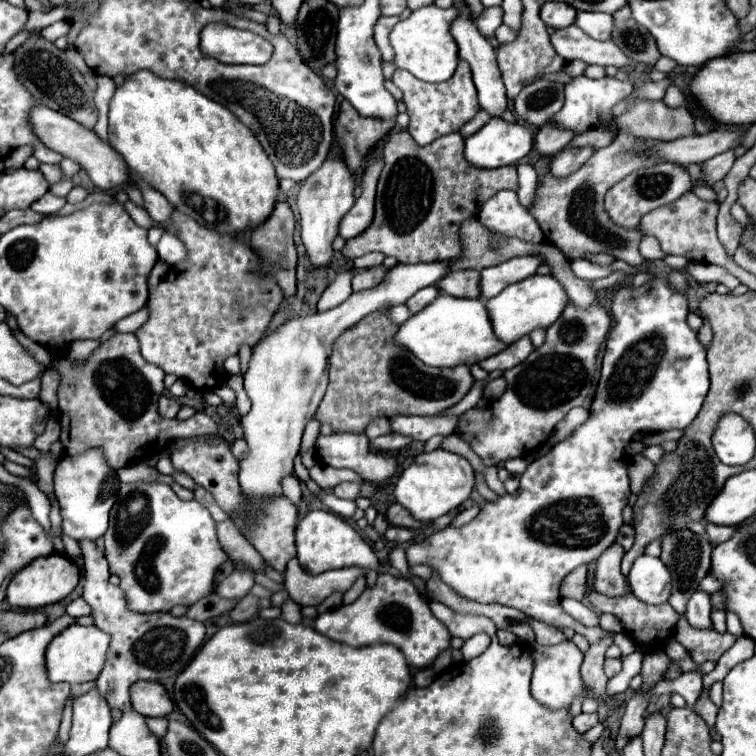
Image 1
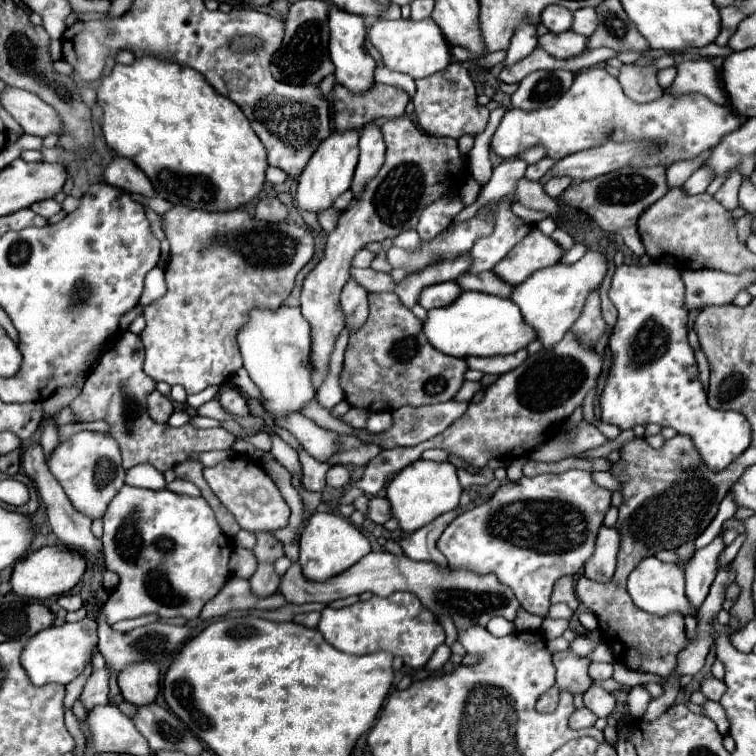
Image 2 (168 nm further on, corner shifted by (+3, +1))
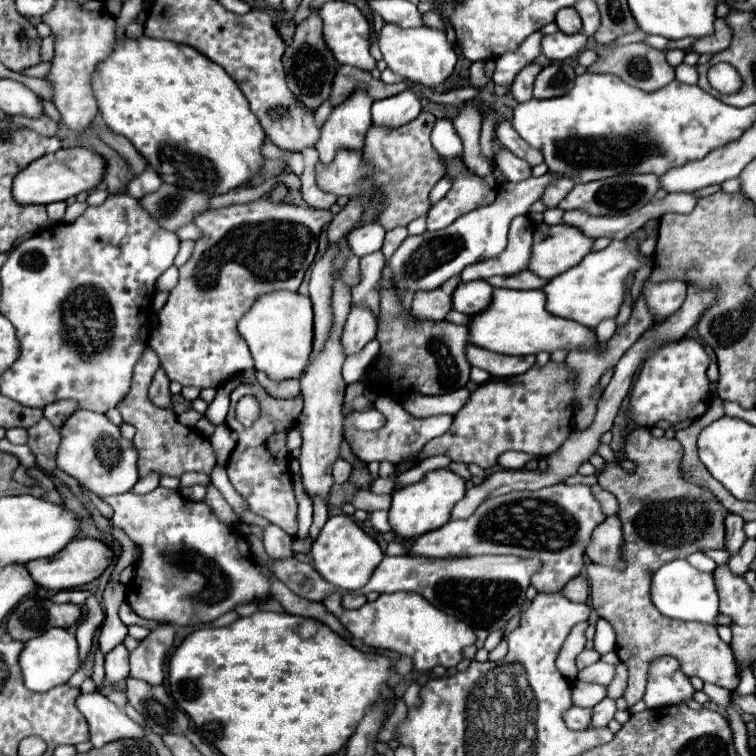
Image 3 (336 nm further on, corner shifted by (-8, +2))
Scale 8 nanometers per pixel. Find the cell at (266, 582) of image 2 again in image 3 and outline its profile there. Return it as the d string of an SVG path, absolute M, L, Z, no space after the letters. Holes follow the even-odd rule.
M268 524L264 528L262 542L264 542L268 556L272 556L272 558L292 556L292 536L288 536L282 528L278 528L274 524Z

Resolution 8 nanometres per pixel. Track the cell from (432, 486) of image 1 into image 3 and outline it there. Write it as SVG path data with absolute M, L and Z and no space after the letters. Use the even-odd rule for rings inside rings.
M448 468L428 472L420 482L410 484L402 490L396 490L392 494L392 506L388 514L388 522L392 526L392 532L400 538L418 538L426 532L432 532L440 526L444 526L450 520L450 512L454 504L466 494L466 484L460 476L450 472Z

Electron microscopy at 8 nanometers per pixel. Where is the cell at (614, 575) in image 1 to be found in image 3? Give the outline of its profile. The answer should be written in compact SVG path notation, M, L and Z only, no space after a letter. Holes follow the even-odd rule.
M606 516L606 520L594 528L586 554L596 564L616 568L624 566L624 560L620 558L620 542L622 542L620 520L616 516Z

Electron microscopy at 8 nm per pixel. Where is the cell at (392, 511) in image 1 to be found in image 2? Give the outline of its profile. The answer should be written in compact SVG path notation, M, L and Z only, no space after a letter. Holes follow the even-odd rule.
M371 497L369 519L373 523L379 523L379 525L383 525L385 521L391 519L391 507L389 507L389 501L385 497Z

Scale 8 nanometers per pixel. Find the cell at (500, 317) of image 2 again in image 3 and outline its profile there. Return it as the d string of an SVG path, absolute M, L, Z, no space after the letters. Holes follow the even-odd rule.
M494 290L494 300L488 310L472 316L470 322L470 342L498 352L498 354L538 354L554 350L574 350L574 348L594 348L598 342L596 330L580 326L568 318L554 316L546 310L544 290Z

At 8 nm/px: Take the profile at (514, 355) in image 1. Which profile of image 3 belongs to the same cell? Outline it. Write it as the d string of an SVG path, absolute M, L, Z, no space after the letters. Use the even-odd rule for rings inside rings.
M470 342L466 346L466 358L472 366L484 368L494 378L518 376L536 364L536 356L504 356L504 354L496 354L496 352L478 348Z

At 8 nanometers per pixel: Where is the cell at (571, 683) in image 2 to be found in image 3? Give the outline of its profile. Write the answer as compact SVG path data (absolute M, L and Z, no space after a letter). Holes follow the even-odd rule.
M582 650L582 652L578 654L578 658L576 658L576 666L578 666L578 670L582 670L584 666L594 664L598 658L600 658L600 654L598 654L596 650Z

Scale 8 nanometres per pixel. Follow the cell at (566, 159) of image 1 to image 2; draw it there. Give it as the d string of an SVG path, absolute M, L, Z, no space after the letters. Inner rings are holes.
M551 177L547 183L545 183L545 193L549 197L559 197L567 187L571 185L571 181L567 177Z

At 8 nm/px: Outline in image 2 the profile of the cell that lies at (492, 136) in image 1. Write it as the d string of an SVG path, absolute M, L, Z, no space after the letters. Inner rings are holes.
M591 67L579 71L571 89L553 105L541 111L521 111L507 109L497 131L491 137L489 149L501 159L517 157L521 151L545 145L551 159L563 159L571 153L597 147L605 139L617 141L639 141L655 139L663 141L663 147L647 157L635 159L631 165L665 165L679 159L691 159L705 149L715 147L727 133L741 127L741 117L727 105L709 103L703 95L681 95L671 97L663 95L661 99L645 105L637 105L625 97L617 77L609 75L605 69Z

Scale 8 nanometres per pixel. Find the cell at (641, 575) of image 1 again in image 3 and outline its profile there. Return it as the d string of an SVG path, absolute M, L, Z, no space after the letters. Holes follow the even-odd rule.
M672 560L672 562L664 564L658 572L654 572L650 594L652 594L654 606L664 616L670 616L676 620L696 620L696 622L716 624L718 592L716 592L714 578L712 578L712 574L696 570L686 560Z

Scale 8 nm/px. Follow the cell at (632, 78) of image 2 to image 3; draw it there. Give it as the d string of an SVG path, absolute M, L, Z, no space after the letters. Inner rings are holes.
M644 42L638 44L626 44L626 46L616 46L616 44L608 44L608 46L598 46L596 50L598 60L594 64L588 66L588 72L604 72L604 74L616 74L618 78L622 78L624 82L628 82L630 86L636 86L640 90L660 90L664 88L668 82L674 80L674 68L666 62L664 52L656 50Z

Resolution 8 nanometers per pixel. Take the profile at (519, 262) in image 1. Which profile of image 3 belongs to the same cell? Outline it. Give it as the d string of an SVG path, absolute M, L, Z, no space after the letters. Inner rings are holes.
M540 224L534 234L534 252L528 268L546 280L552 280L580 264L582 258L592 252L592 246L594 238L586 236L576 226Z

